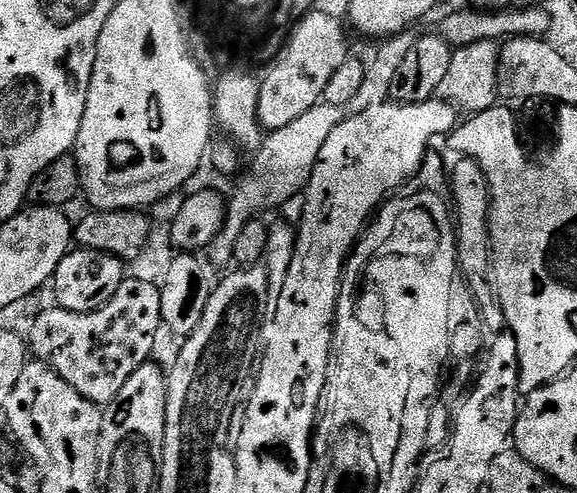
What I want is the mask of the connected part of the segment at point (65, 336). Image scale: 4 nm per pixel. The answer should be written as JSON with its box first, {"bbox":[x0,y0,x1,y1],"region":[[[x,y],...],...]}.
{"bbox":[27,278,163,406],"region":[[[125,278],[114,296],[101,308],[95,309],[93,312],[75,313],[71,310],[63,309],[58,306],[52,308],[46,307],[34,322],[33,327],[27,332],[27,344],[38,361],[48,364],[50,368],[59,373],[64,380],[75,390],[79,390],[79,394],[83,394],[83,398],[87,398],[93,404],[98,406],[108,406],[113,403],[115,398],[119,398],[119,390],[123,390],[123,386],[127,386],[127,378],[131,378],[131,374],[135,374],[135,370],[139,370],[139,366],[150,363],[153,347],[157,344],[157,331],[162,331],[163,321],[161,319],[161,288],[151,281],[139,281],[134,278]]]}

